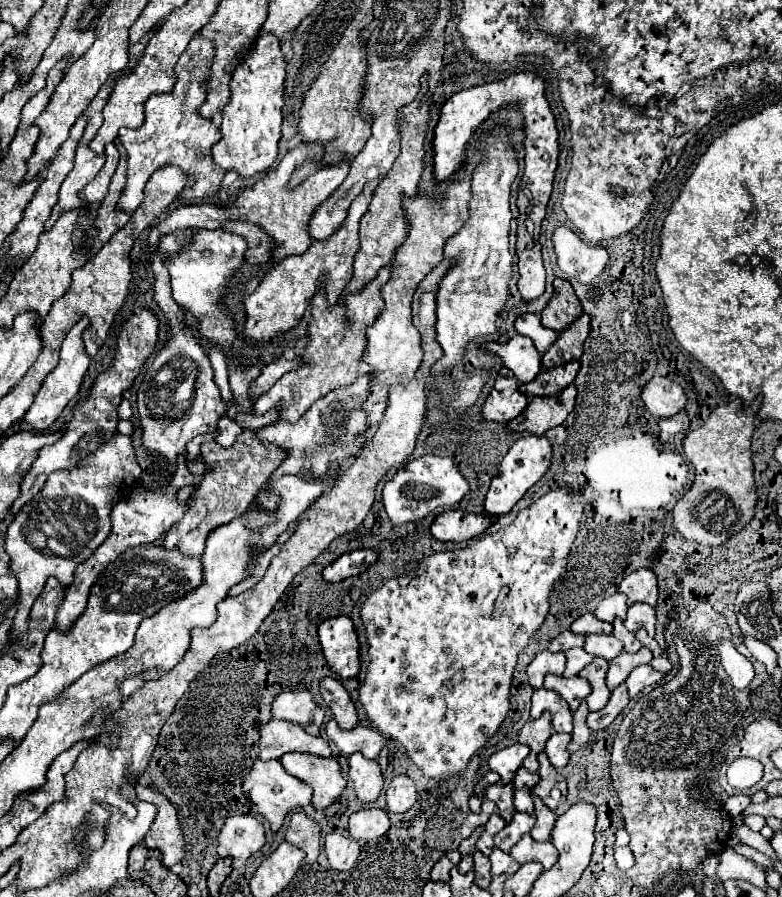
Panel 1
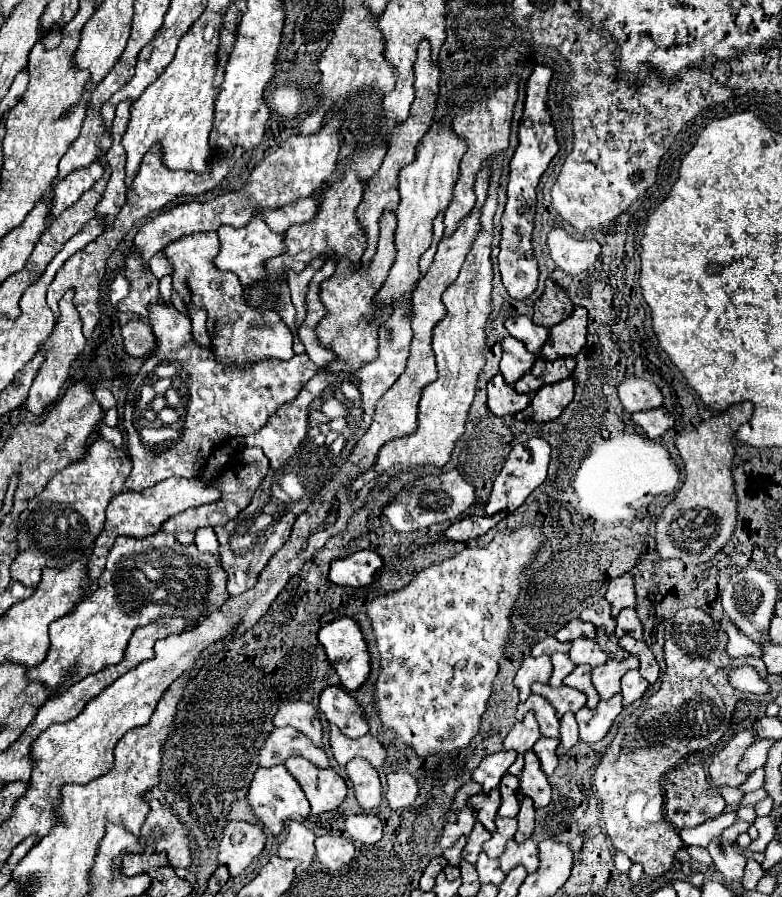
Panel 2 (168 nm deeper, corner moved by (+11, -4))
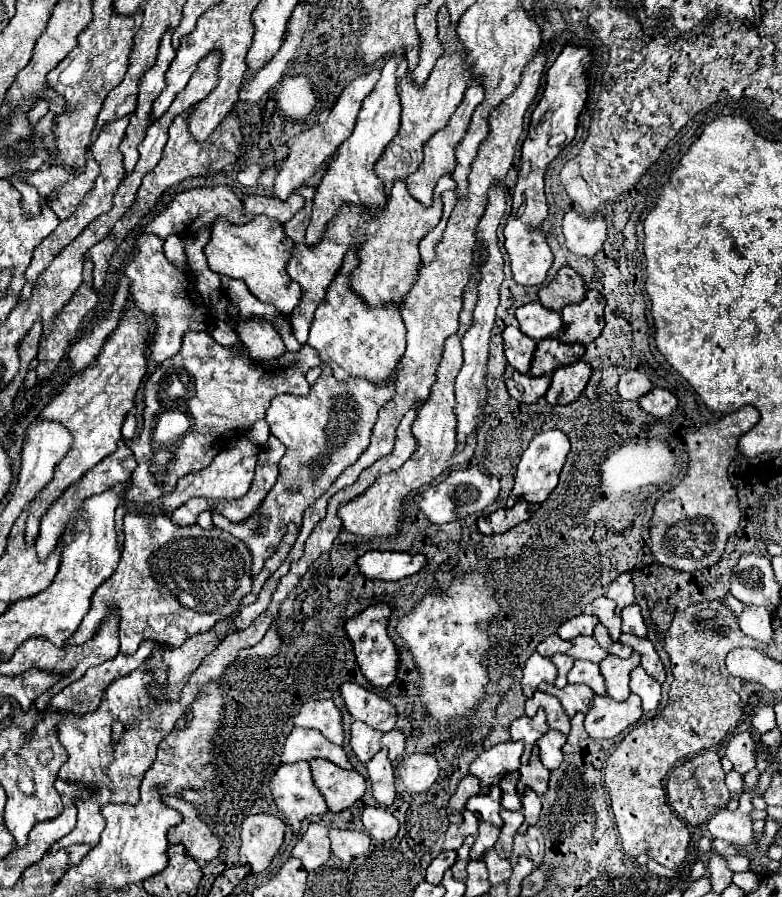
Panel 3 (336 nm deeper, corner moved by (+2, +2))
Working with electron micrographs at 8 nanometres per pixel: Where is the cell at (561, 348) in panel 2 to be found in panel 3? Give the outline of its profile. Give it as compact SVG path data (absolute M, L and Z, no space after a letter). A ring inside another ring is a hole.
M588 290L580 304L562 308L562 328L558 340L566 344L590 344L604 328L606 298L598 290Z

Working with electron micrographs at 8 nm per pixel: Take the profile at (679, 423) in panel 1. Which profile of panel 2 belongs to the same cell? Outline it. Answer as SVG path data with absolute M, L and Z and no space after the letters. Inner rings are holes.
M663 406L655 408L655 410L647 410L647 412L635 412L633 420L645 430L649 440L663 436L667 430L671 430L675 426L675 418Z

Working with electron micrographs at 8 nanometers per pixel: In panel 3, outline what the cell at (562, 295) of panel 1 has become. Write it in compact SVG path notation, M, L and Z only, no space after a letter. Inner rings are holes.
M570 266L560 268L558 276L548 286L538 290L540 304L552 310L562 310L568 304L580 302L584 300L584 294L586 294L586 288L584 288L582 276L574 272Z

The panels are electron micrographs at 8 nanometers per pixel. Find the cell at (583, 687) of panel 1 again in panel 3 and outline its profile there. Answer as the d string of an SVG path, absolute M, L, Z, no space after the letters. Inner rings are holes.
M540 684L538 688L542 692L546 692L546 694L556 696L570 718L576 712L584 712L586 714L594 704L594 692L584 684L568 684L566 688L560 688L560 690L554 684Z

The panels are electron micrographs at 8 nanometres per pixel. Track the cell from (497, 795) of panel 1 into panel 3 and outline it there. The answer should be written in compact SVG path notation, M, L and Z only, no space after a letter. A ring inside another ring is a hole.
M494 786L490 788L488 794L476 794L472 796L472 800L466 802L466 810L470 810L472 814L476 814L478 820L482 822L490 822L494 826L502 826L502 818L500 818L500 788Z

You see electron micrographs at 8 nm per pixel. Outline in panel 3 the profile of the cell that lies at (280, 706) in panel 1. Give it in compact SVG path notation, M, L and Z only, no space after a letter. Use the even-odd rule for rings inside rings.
M310 700L310 702L306 702L300 708L300 714L296 716L296 726L316 728L334 744L344 742L342 712L334 704L334 700Z

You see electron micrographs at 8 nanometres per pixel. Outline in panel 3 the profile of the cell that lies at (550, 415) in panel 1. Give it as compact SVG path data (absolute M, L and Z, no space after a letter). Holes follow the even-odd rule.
M578 360L568 366L560 366L554 376L552 384L546 392L546 400L550 404L570 404L574 402L588 384L592 368L586 360Z

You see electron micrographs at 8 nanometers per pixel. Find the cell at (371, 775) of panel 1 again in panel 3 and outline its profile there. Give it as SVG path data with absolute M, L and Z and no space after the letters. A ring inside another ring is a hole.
M380 750L370 762L366 762L366 768L376 802L382 806L390 806L396 798L396 786L394 786L394 770L388 760L388 750Z

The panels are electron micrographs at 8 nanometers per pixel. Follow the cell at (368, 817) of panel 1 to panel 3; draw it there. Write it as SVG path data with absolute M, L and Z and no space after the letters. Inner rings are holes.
M382 806L366 808L362 814L362 824L366 832L380 842L390 840L398 834L398 820L388 808L382 808Z

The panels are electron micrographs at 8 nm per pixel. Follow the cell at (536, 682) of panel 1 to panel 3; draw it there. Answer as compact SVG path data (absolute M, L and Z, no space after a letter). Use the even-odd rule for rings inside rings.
M532 654L524 664L524 676L522 676L522 690L524 696L530 698L540 682L552 684L556 678L556 666L550 664L550 658L544 658L540 654Z

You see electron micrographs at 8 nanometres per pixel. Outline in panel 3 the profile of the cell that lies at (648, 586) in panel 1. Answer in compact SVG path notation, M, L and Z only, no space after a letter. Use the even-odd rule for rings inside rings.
M624 572L620 574L610 586L608 586L608 592L606 592L606 598L614 600L616 602L616 614L622 612L624 606L628 604L634 604L634 586L632 586L632 574L630 572Z

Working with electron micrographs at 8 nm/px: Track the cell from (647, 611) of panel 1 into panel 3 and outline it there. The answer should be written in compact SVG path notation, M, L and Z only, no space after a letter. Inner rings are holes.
M630 604L630 606L626 606L622 610L622 632L634 634L638 638L644 638L646 636L646 626L644 626L640 608L636 604Z

